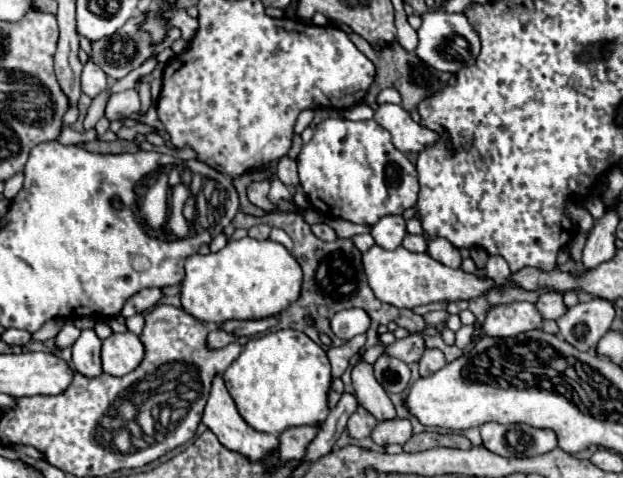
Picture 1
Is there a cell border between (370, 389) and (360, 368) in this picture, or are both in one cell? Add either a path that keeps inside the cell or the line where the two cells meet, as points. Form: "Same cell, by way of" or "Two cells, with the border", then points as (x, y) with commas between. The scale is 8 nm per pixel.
Same cell, by way of (365, 379)

